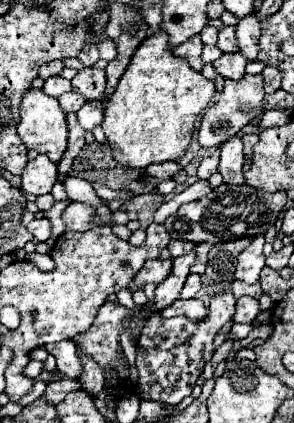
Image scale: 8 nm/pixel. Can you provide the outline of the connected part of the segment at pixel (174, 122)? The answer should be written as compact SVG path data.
M164 29L146 37L134 51L124 75L120 77L104 109L102 127L106 133L106 141L112 147L114 159L122 165L138 167L138 169L144 169L150 163L164 163L164 161L180 159L186 147L190 145L198 115L208 107L214 93L216 93L216 87L210 79L206 79L200 71L194 71L186 59L176 57L172 53L172 49L168 47L168 35L164 33Z

